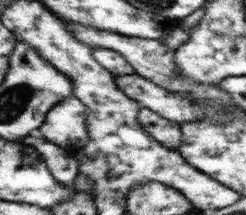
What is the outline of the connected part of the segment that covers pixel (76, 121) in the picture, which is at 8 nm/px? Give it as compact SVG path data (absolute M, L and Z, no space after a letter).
M66 98L46 113L44 122L38 128L38 134L64 150L78 150L88 144L86 116L80 116L80 100Z

